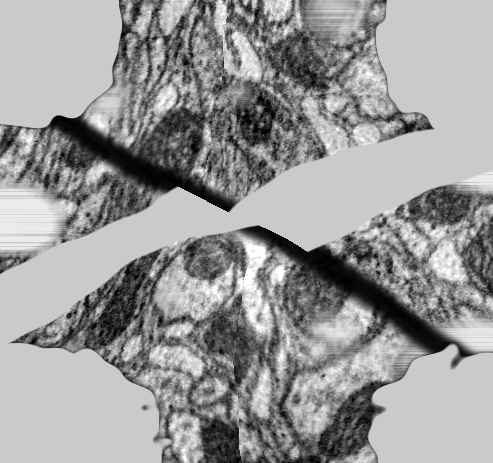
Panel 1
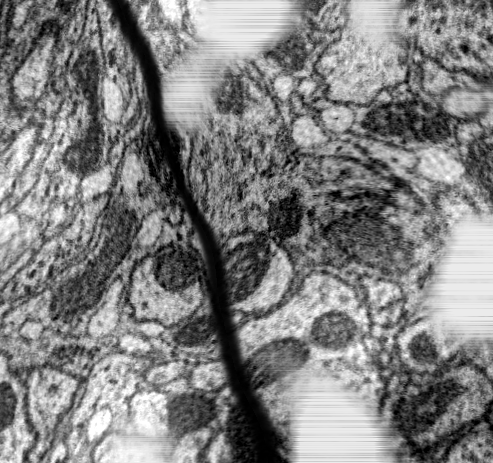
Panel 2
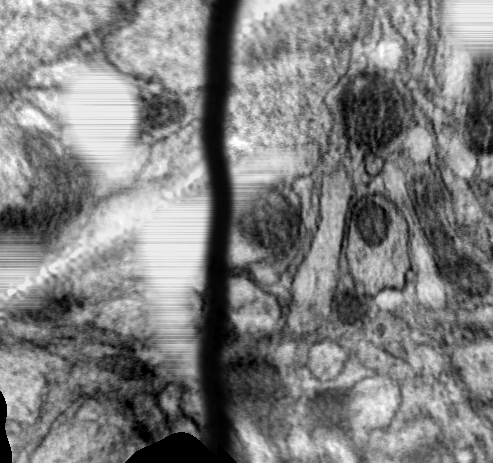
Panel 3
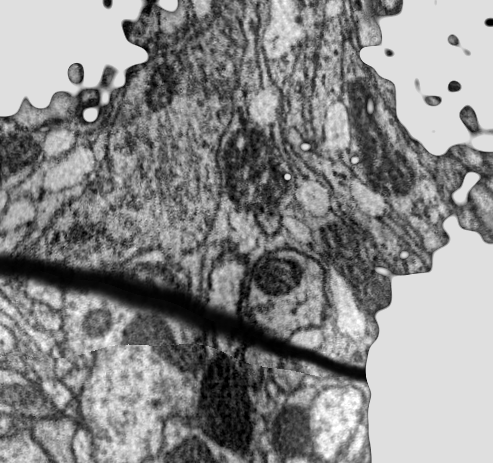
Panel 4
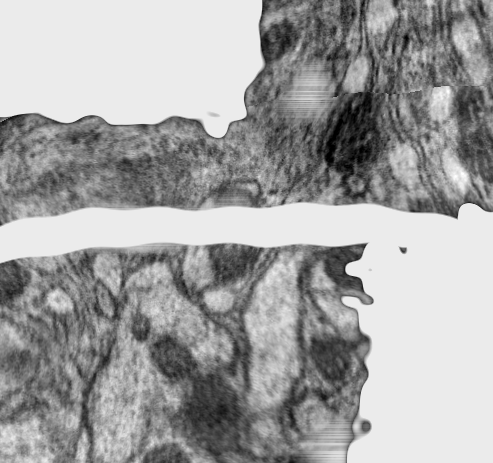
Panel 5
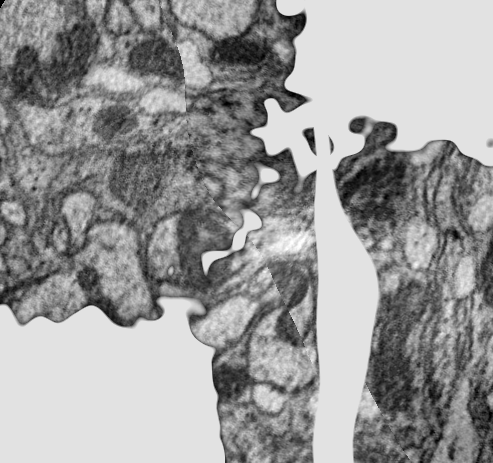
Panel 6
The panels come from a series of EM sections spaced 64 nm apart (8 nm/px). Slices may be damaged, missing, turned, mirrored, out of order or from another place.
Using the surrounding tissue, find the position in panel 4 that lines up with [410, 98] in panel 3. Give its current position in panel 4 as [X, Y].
[292, 152]

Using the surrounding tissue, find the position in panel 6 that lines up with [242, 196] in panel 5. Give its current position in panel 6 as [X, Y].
[213, 232]

